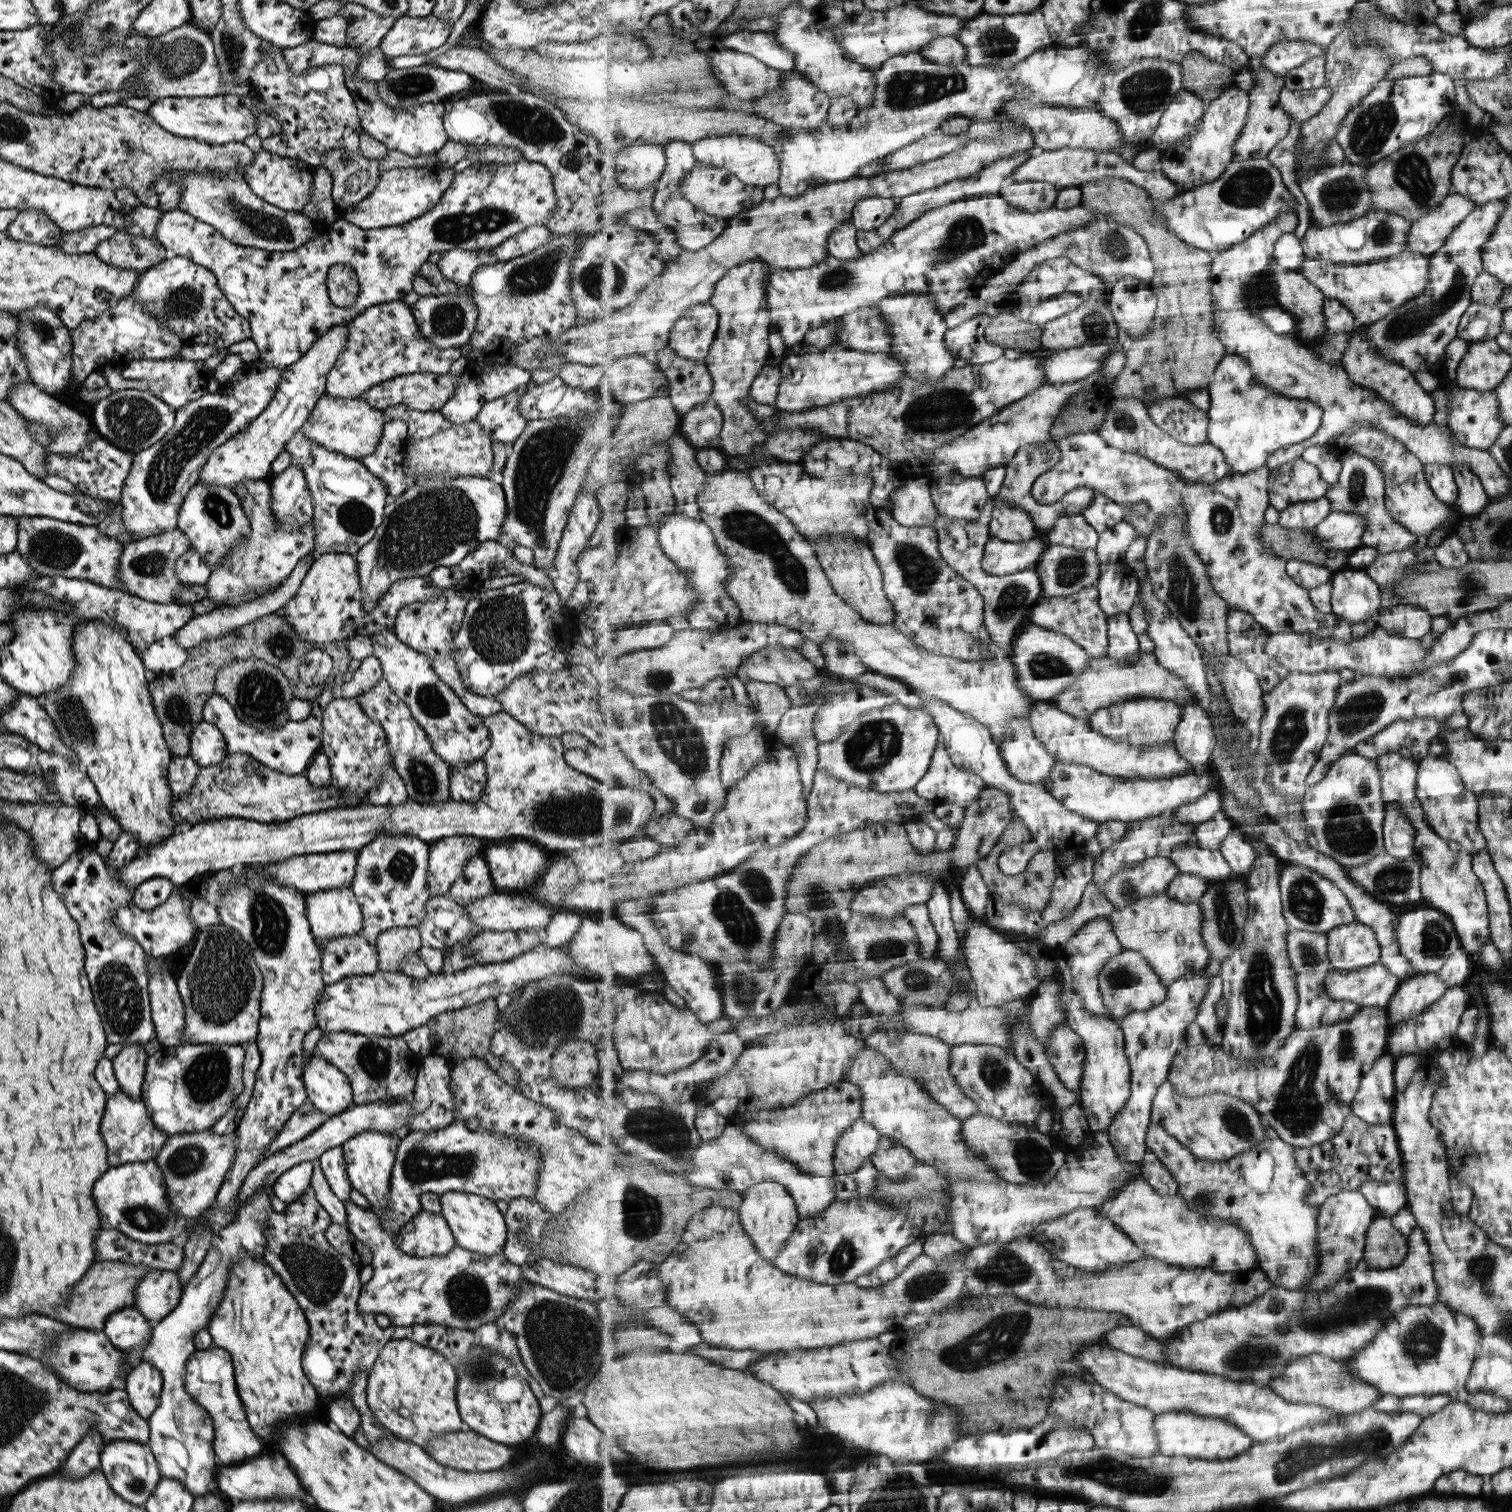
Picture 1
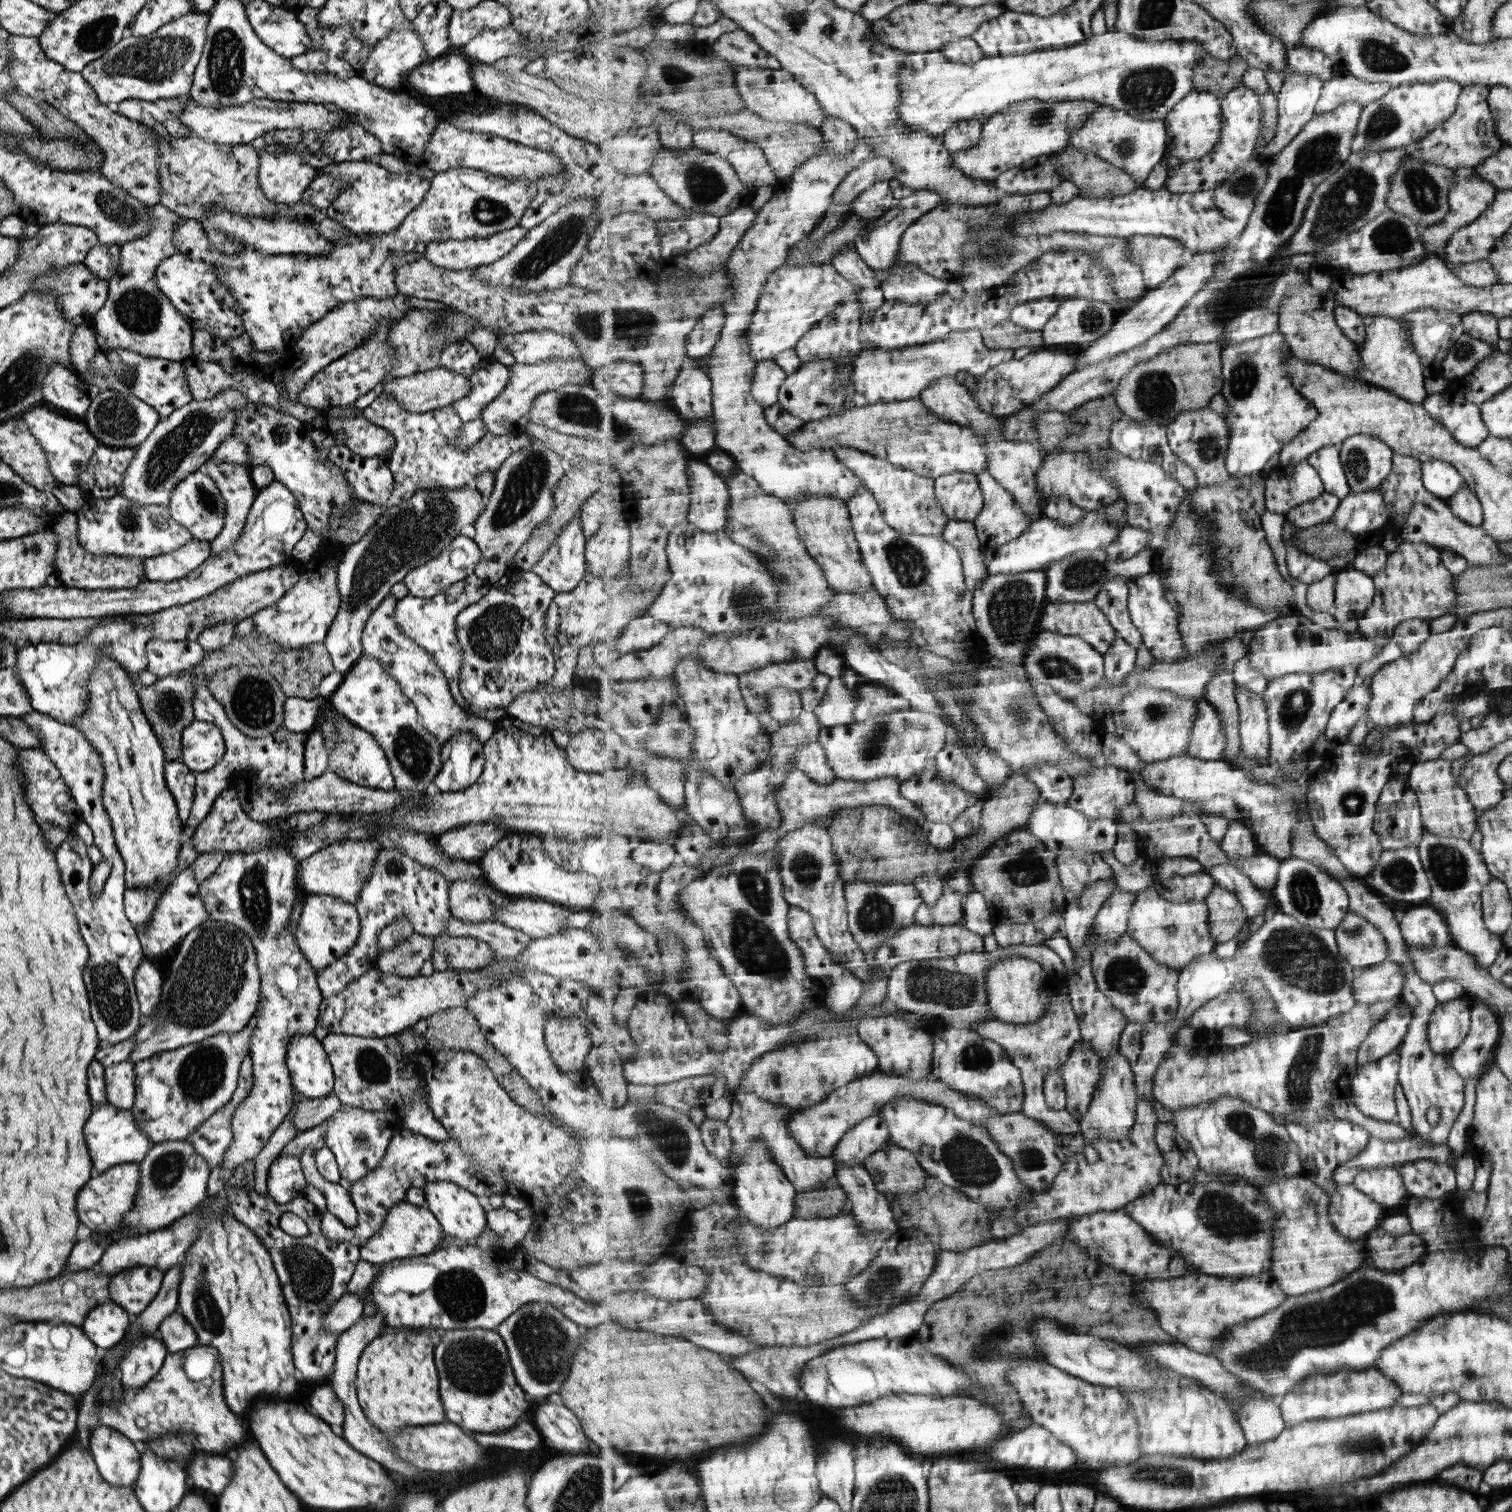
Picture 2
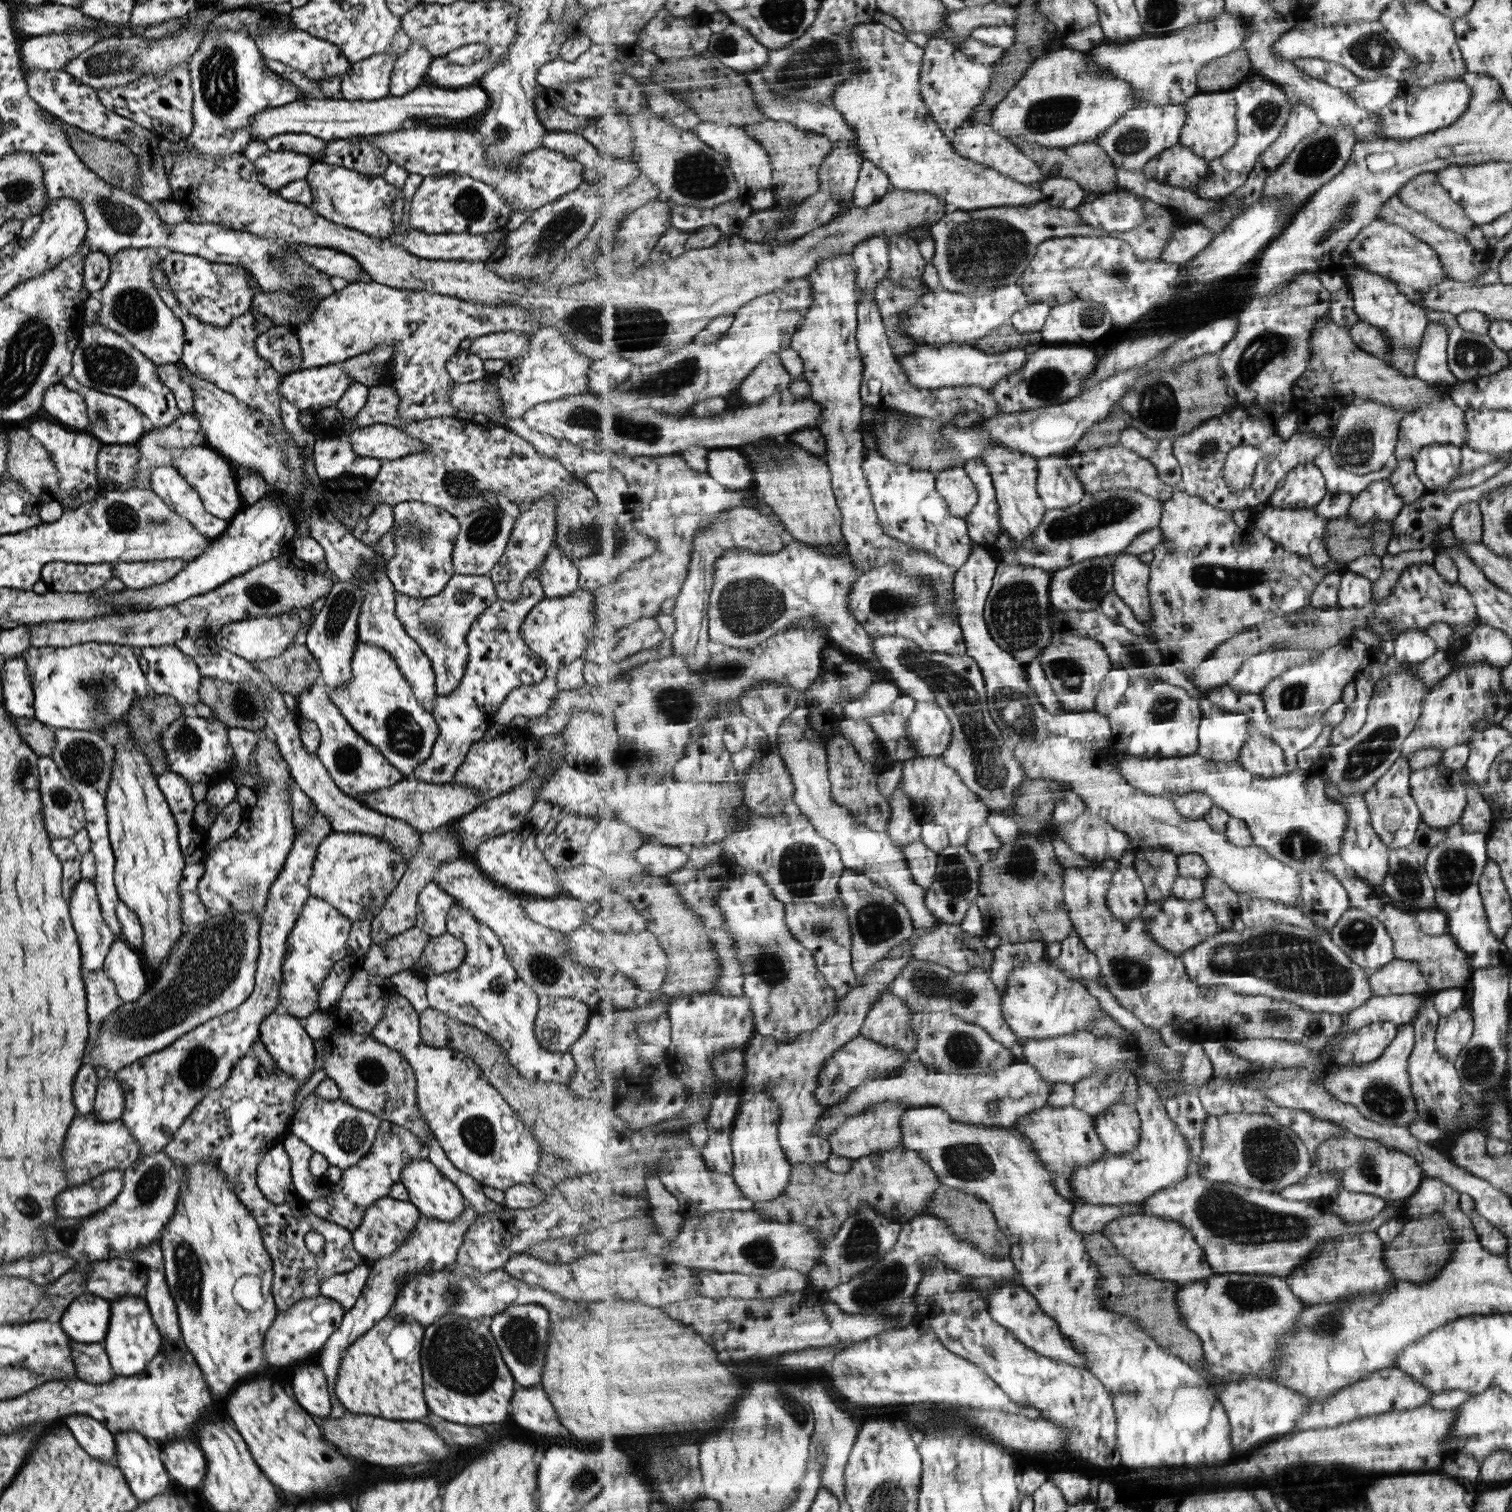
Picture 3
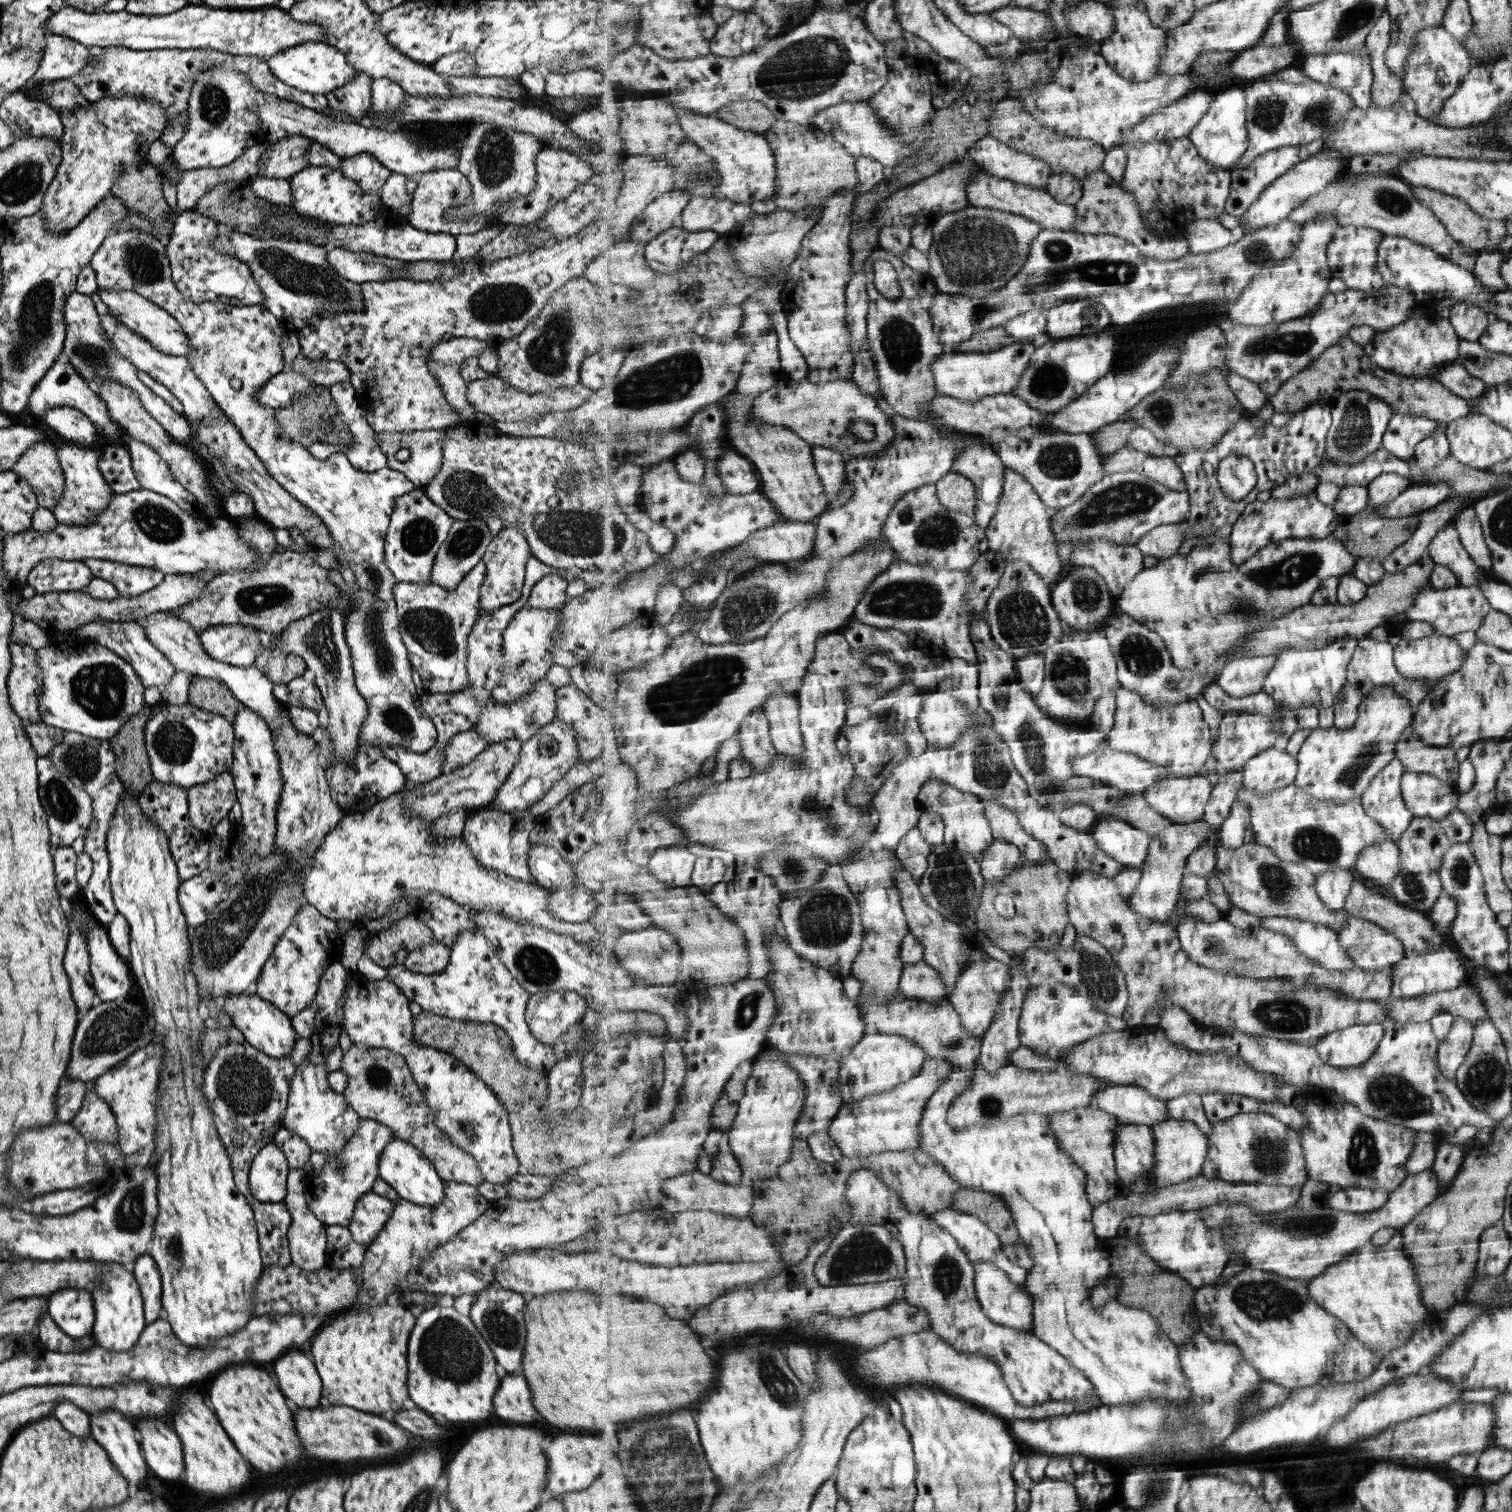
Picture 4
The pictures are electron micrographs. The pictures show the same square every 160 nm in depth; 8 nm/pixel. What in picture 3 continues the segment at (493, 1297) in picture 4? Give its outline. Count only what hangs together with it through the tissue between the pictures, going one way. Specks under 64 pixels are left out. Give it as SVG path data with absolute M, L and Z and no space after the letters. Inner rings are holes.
M535 1303L512 1304L492 1314L487 1320L489 1332L498 1346L502 1361L512 1379L522 1387L539 1386L549 1323L547 1311Z

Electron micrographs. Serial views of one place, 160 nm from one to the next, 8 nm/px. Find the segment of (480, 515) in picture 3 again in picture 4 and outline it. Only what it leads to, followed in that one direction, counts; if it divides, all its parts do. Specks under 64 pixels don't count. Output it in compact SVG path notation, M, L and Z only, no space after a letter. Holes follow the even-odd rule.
M457 520L450 527L445 540L441 542L441 546L435 552L428 576L433 585L447 590L453 590L463 578L463 575L467 574L467 571L471 570L472 566L481 561L480 558L485 554L487 546L493 540L493 535L489 534L489 529L487 529L486 520Z

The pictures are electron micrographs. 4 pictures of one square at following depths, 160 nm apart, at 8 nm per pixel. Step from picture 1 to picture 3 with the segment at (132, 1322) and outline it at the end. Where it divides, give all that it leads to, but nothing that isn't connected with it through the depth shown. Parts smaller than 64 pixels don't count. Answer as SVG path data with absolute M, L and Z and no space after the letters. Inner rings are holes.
M89 1292L77 1295L62 1312L59 1320L55 1320L61 1330L71 1339L82 1343L101 1343L106 1333L109 1318L109 1303Z

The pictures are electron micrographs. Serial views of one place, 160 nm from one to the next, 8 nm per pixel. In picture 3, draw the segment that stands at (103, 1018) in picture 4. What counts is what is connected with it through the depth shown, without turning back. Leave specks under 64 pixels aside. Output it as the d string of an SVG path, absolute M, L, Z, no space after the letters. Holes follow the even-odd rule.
M235 911L208 916L197 926L183 932L181 938L173 945L159 974L152 978L146 992L133 1002L122 1002L123 1006L119 1006L115 1014L101 1024L101 1028L97 1030L94 1047L86 1046L85 1055L92 1058L90 1065L95 1068L103 1066L109 1073L114 1073L138 1058L143 1058L143 1055L169 1046L173 1040L182 1037L189 1030L195 1030L195 1026L200 1026L209 1018L215 1018L229 1010L239 1008L238 1006L253 992L259 956L259 927L260 920L258 921L253 915L245 911Z

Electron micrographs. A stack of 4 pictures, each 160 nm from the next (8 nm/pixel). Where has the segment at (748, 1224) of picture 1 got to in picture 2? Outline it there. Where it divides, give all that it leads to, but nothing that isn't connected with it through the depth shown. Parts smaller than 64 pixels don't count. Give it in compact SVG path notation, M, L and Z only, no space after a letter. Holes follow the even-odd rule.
M763 1139L753 1141L749 1150L742 1156L740 1164L733 1176L735 1178L734 1194L737 1200L736 1206L742 1210L743 1216L747 1217L754 1224L753 1226L759 1226L763 1230L777 1230L779 1226L783 1226L782 1224L795 1218L796 1206L794 1202L799 1192L797 1192L794 1182L787 1178L782 1166L776 1163L770 1148L767 1146L767 1142Z

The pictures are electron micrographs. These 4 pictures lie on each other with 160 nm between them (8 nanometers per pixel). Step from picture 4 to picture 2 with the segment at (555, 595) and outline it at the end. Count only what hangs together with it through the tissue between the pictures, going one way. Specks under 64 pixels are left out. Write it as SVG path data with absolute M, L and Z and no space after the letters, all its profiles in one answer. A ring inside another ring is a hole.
M579 512L561 529L553 544L531 567L553 592L573 590L585 573L585 544Z

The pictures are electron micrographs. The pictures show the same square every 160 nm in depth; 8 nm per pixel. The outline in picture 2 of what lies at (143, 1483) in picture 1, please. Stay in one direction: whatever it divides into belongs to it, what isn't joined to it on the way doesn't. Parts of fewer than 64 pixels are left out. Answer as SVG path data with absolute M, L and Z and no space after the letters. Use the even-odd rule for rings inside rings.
M95 1426L89 1436L89 1454L103 1480L109 1484L135 1488L134 1480L139 1473L139 1444L133 1444L120 1432L101 1426Z

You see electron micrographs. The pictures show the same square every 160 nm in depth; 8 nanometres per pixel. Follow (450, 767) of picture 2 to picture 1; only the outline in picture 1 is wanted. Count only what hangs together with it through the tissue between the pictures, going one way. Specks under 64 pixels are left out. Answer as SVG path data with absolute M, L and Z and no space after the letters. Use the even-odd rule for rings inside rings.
M482 760L450 768L448 796L460 803L475 803L486 783L486 766Z

